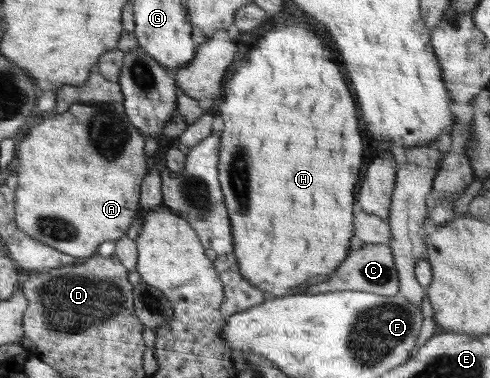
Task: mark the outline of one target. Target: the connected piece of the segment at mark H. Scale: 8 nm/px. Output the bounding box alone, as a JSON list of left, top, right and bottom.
[217,20,364,298]

